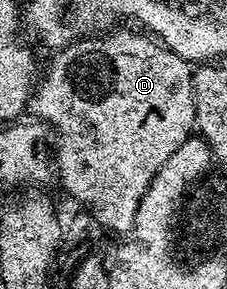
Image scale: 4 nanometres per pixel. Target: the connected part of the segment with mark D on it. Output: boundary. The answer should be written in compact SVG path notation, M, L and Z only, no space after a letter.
M113 28L110 29L108 32L101 32L98 33L96 36L90 36L87 38L78 38L75 42L70 42L58 49L56 51L57 54L54 56L53 59L49 62L49 67L44 67L43 70L43 77L38 81L34 91L33 91L33 97L29 99L29 104L27 107L28 113L32 115L36 121L44 124L50 131L53 130L55 133L58 134L57 138L57 151L54 149L51 154L52 161L55 163L55 178L58 178L59 181L61 181L61 186L63 189L66 190L67 193L70 194L71 197L74 198L77 202L82 202L85 206L90 206L91 209L93 209L93 212L91 212L92 217L96 219L98 222L101 221L103 225L106 226L109 230L118 230L119 233L128 235L130 231L132 231L133 225L135 224L135 212L139 208L139 200L143 200L143 192L147 192L147 188L151 184L151 180L155 176L155 172L159 172L159 168L163 168L163 163L166 162L167 159L171 157L171 155L178 150L178 148L185 143L185 141L188 138L194 137L195 134L195 127L197 125L197 121L195 120L195 96L193 95L193 71L194 67L190 65L190 63L187 63L183 61L181 57L179 57L178 54L175 52L171 52L167 49L167 47L161 45L160 42L157 41L156 38L150 36L148 33L142 32L140 29L137 28L129 28L133 30L121 30L122 28Z

